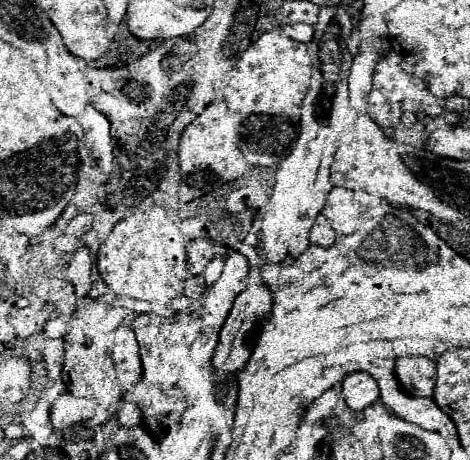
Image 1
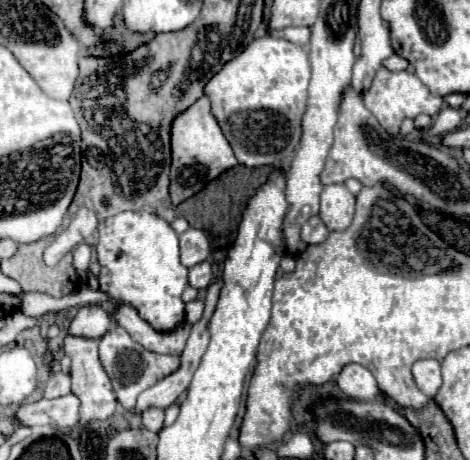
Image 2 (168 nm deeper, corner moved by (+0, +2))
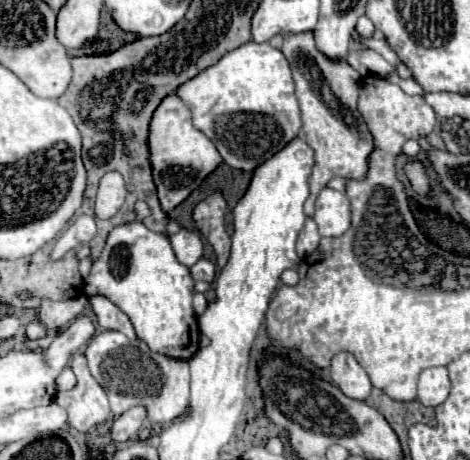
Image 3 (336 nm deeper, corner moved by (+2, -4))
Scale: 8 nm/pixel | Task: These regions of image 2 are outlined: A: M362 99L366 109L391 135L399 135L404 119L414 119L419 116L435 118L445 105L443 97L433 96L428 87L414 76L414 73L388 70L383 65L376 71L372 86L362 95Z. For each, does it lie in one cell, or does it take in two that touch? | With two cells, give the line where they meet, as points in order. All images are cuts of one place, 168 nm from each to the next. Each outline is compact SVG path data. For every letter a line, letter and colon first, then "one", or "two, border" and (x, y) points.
A: one

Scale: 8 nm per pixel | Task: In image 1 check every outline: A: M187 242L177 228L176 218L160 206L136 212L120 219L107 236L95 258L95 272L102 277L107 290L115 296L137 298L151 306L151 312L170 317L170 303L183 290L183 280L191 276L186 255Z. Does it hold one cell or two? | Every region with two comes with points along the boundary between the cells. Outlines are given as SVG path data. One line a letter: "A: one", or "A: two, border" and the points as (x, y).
A: one

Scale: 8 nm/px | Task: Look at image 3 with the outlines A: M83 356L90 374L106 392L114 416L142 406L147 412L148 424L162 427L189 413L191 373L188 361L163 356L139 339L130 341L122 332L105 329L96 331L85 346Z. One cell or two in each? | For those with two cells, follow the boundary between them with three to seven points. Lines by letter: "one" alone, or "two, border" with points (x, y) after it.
A: one

